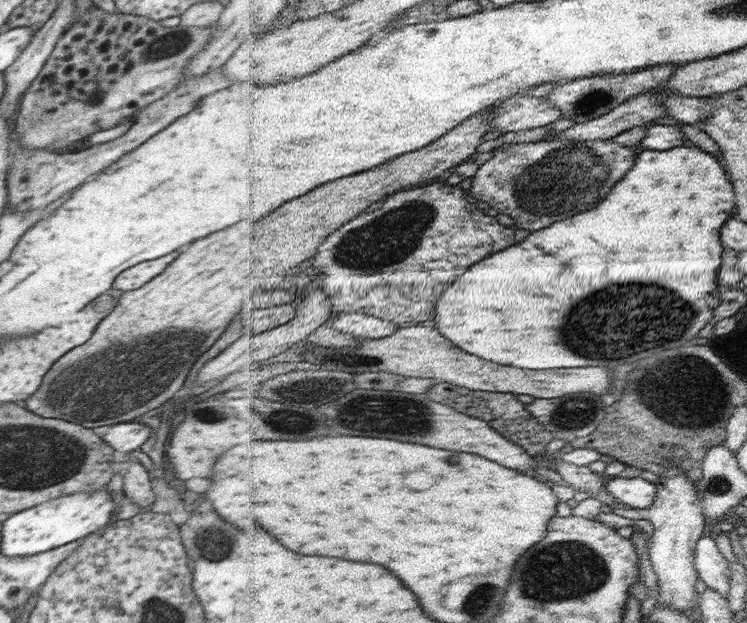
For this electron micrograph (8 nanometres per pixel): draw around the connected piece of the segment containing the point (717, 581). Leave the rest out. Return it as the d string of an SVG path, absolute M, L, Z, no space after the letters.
M714 534L705 535L698 542L695 558L695 566L698 569L699 578L703 580L705 586L713 588L727 598L731 571L730 567L728 567L729 562L716 547Z

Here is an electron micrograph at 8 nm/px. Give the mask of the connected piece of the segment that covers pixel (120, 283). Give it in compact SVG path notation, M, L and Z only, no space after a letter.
M181 250L166 254L166 256L142 262L121 272L114 281L112 288L115 290L134 291L141 288L143 284L150 282L155 276L158 276L168 267L174 258L180 255Z

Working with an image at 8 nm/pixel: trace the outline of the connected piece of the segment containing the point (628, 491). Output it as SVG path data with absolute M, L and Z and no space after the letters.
M616 477L609 481L607 488L616 501L635 509L649 509L656 502L659 493L658 484L641 477Z

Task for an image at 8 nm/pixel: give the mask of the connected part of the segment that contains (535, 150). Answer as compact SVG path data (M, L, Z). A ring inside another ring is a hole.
M553 137L542 142L507 142L499 146L494 157L480 166L470 194L477 199L489 203L513 218L516 224L530 228L530 230L542 230L553 226L554 222L566 220L570 216L594 210L600 206L606 196L612 192L619 182L624 180L637 164L639 153L630 146L624 146L615 141L608 140L570 140L569 138Z

